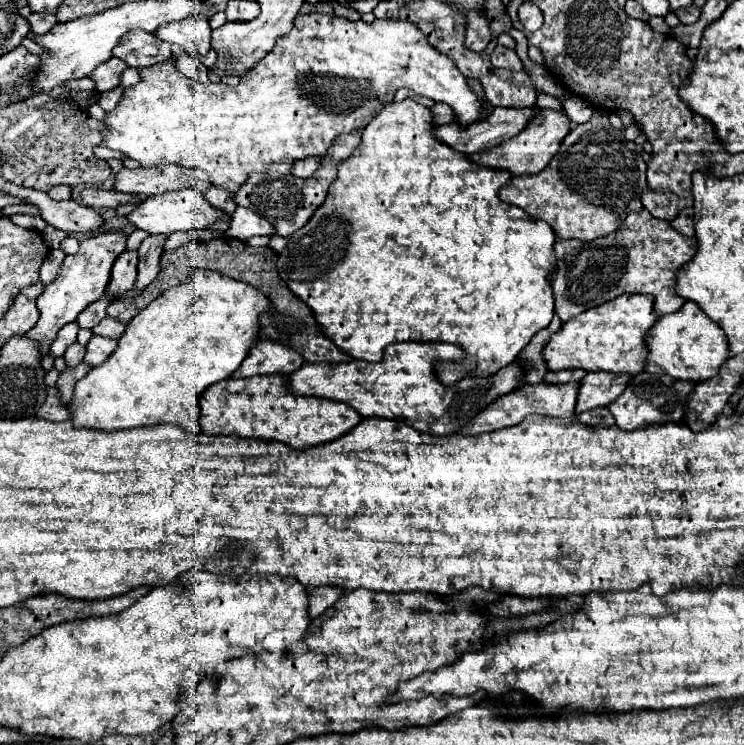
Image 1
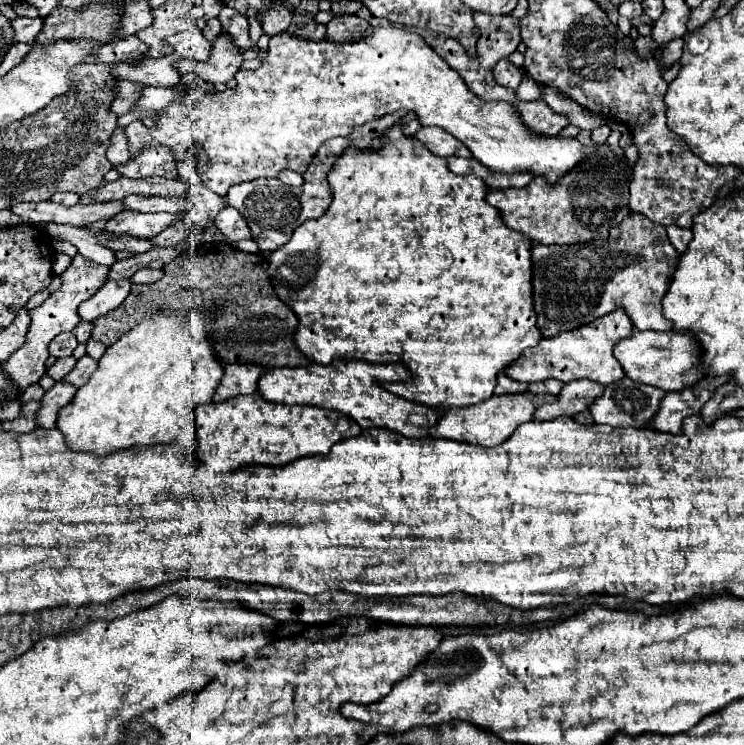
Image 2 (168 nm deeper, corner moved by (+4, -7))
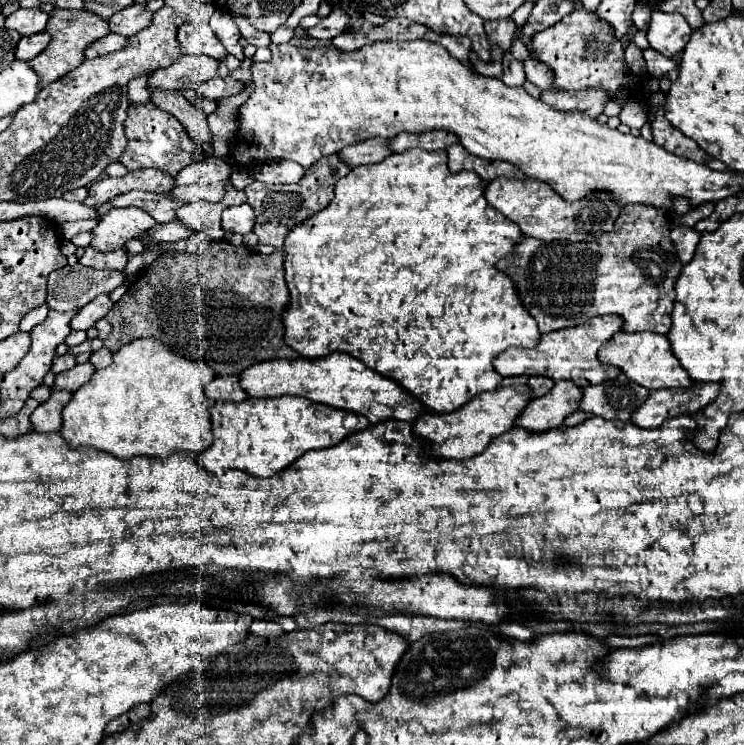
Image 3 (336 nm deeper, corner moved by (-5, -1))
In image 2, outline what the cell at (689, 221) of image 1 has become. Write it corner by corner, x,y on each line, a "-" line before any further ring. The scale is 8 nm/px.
676,225
666,227
666,231
668,231
668,237
670,237
670,243
672,243
674,249
682,255
682,253
688,249
688,243
690,243
690,239
692,239
692,231
690,231
690,229
676,227

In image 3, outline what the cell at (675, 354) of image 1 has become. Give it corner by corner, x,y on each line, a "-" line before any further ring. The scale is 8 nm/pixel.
615,333
607,345
599,351
599,359
607,365
619,367
631,381
647,389
671,389
671,387
691,387
693,379
679,365
671,351
669,339
657,333

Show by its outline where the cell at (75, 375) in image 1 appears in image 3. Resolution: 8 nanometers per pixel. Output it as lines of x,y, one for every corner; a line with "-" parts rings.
53,391
51,397
41,403
31,417
33,429
39,433
51,433
51,431
59,431
61,429
61,411
63,407
69,403
69,399
73,397
73,391

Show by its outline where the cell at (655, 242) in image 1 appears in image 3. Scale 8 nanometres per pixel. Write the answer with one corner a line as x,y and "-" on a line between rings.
625,205
623,213
617,217
611,233
601,235
597,241
537,241
525,237
521,245
517,245
515,255
505,257
497,263
499,269
507,271
519,289
521,301
525,309
535,317
541,333
551,333
565,327
577,327
581,323
591,321
593,317
615,313
623,317
623,331
655,331
667,335
671,329
671,311
675,301
675,281
681,275
681,261
675,253
675,245
671,241
671,217
669,213
661,213
661,209
653,209
653,205

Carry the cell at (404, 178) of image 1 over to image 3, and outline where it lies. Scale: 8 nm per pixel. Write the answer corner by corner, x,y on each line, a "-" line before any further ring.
409,149
403,153
391,153
381,163
355,167
347,177
337,181
333,201
323,211
311,215
305,223
301,223
301,227
295,227
285,239
285,281
291,293
291,303
283,317
285,343
299,355
309,359
325,357
333,351
351,353
367,367
401,383
407,391
421,399
425,407
437,413
451,413
465,405
465,401
471,401
477,393
493,391
499,387
499,381
503,377
493,369
493,359
499,353
503,353
511,345
531,349
537,347
541,341
537,321
533,321
533,317
525,313
525,307
517,297
517,289
513,289
513,281
509,281
507,273
501,273
501,269
497,269
497,261
513,253
521,237
523,233
519,225
497,213
497,209
493,209
485,201
485,185
481,177
477,177
477,173
449,173
445,151

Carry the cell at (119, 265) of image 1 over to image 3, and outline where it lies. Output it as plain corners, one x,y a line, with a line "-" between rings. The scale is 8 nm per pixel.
107,293
95,297
85,307
81,307
79,313
71,319
71,329
83,329
83,331
91,329
99,319
103,319
109,313
111,307
113,307
113,301

